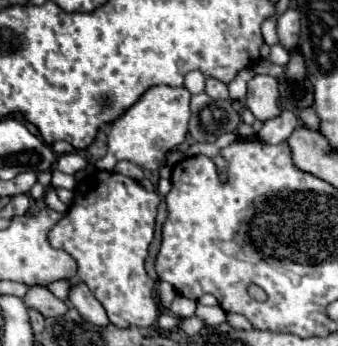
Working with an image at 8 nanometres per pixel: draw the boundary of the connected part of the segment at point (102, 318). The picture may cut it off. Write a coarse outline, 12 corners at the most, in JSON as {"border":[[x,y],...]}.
{"border":[[84,283],[74,285],[70,303],[96,327],[110,323],[102,303]]}

